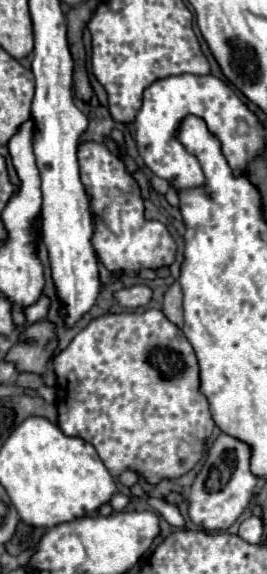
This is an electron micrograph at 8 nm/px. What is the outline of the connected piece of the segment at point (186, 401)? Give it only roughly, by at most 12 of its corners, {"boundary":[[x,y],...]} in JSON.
{"boundary":[[162,310],[54,358],[58,426],[112,476],[186,474],[214,430]]}

